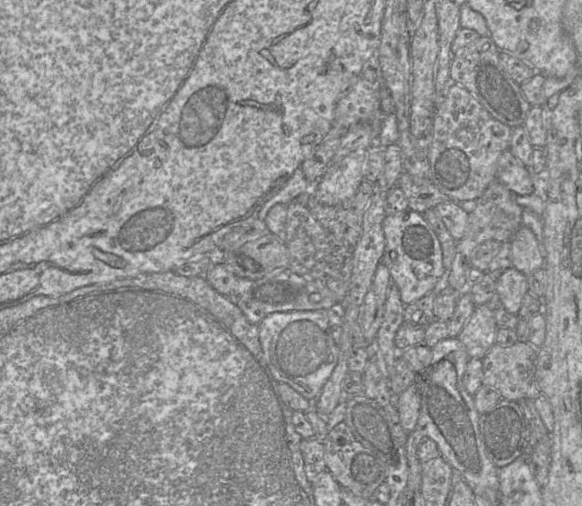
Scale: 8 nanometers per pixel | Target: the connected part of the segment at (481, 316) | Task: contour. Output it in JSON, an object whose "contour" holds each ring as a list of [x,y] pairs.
{"contour":[[[476,306],[457,339],[462,343],[471,359],[480,359],[496,344],[498,327],[490,309]]]}

